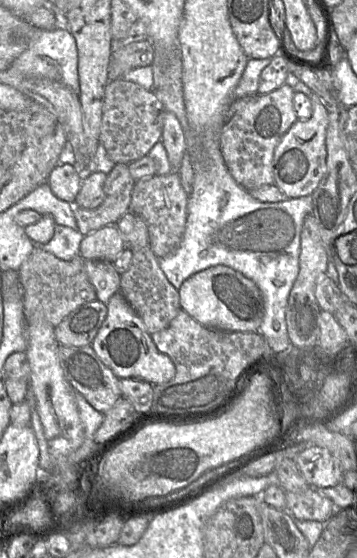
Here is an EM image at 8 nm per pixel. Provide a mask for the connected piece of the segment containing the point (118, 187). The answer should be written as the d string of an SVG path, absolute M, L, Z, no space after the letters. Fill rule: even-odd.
M117 163L107 174L104 183L104 200L96 208L74 208L78 230L88 235L106 225L117 224L130 211L131 193L135 180L130 175L128 164Z

